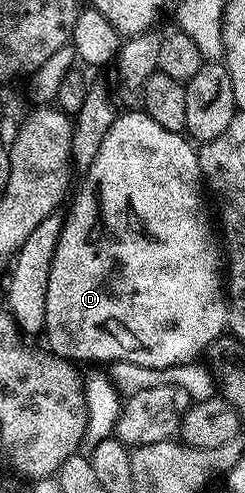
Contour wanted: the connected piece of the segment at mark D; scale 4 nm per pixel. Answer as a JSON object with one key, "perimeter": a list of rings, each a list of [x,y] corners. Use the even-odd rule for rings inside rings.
{"perimeter":[[[135,108],[127,114],[125,111],[119,113],[112,128],[108,128],[104,144],[100,144],[100,152],[96,152],[96,160],[92,160],[85,174],[86,179],[83,180],[82,187],[74,198],[74,207],[71,208],[70,215],[68,213],[65,215],[60,240],[56,244],[56,252],[52,256],[48,272],[44,338],[50,341],[48,343],[50,353],[77,360],[79,363],[94,361],[111,364],[130,361],[132,364],[146,365],[154,369],[184,365],[205,355],[208,347],[223,337],[227,329],[228,294],[224,289],[224,254],[220,249],[215,227],[214,230],[210,227],[206,206],[202,203],[204,179],[202,169],[198,166],[198,152],[191,139],[176,132],[168,132],[168,128],[160,128],[160,124],[156,124],[156,120],[152,120],[152,116],[148,116],[141,109]]]}

